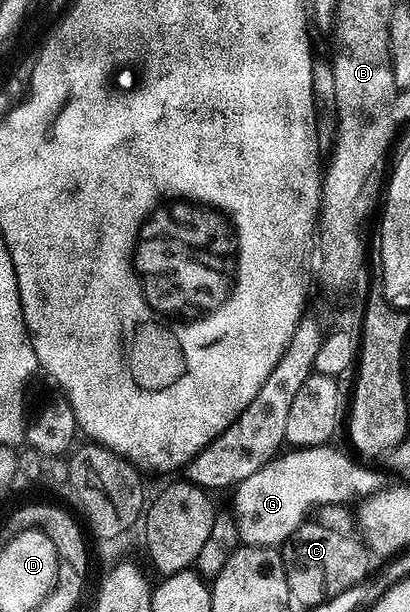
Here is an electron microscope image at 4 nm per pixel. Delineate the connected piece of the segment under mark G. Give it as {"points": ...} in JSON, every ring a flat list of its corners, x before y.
{"points":[[300,446,280,452,234,487,233,515,242,545,282,547,293,531,308,521,310,510,351,504,354,498,366,500,384,485,381,475,358,466,349,455,333,447]]}

